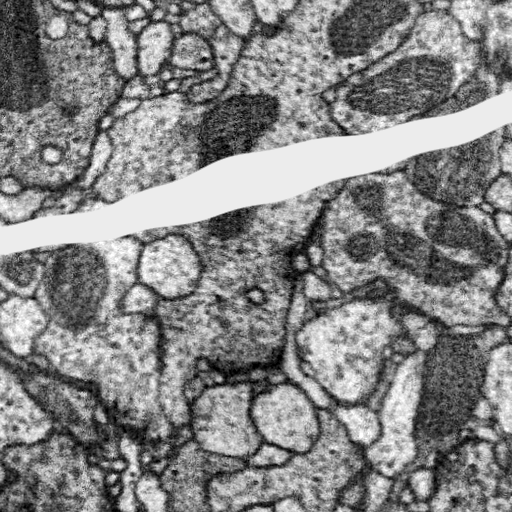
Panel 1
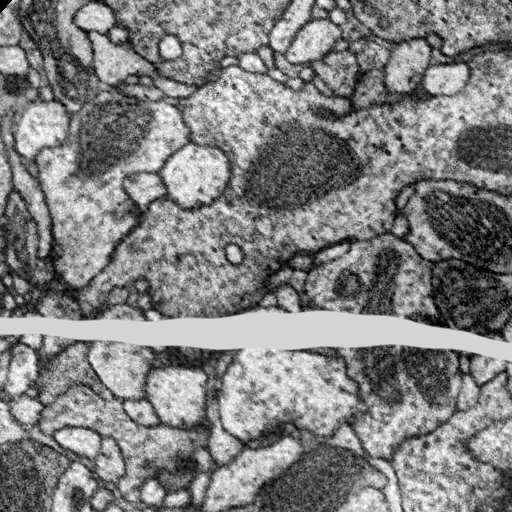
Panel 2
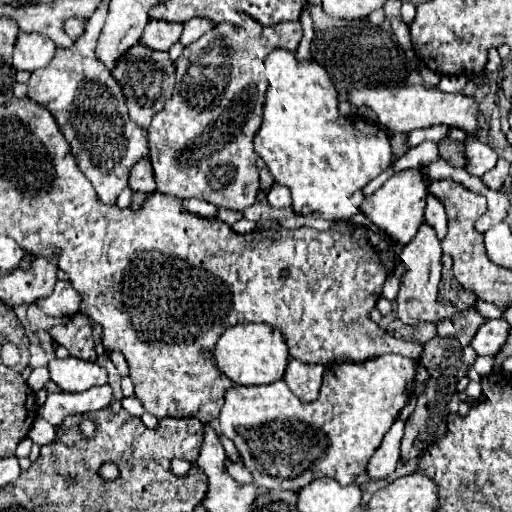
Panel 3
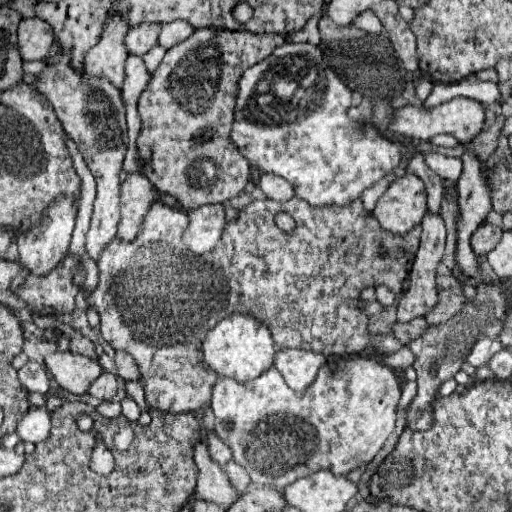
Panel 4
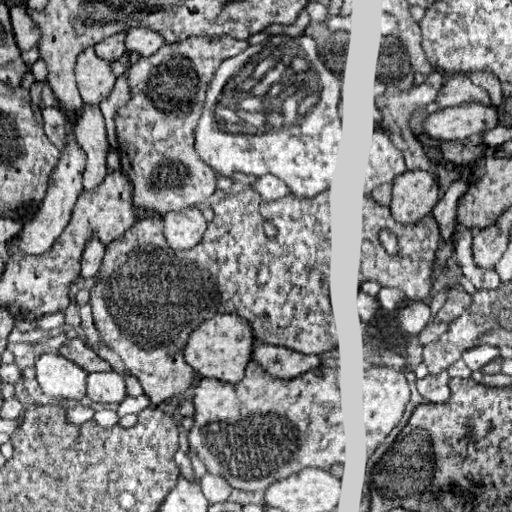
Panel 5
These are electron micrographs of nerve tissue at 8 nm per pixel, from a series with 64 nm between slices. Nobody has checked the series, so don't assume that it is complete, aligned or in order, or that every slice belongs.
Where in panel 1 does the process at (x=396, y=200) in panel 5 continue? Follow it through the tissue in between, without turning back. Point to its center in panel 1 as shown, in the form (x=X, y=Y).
(x=285, y=418)

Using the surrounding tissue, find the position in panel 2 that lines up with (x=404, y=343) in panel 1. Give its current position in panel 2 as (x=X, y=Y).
(x=311, y=422)

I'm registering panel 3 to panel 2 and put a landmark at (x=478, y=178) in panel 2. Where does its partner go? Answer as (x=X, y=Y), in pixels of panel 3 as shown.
(x=60, y=153)

